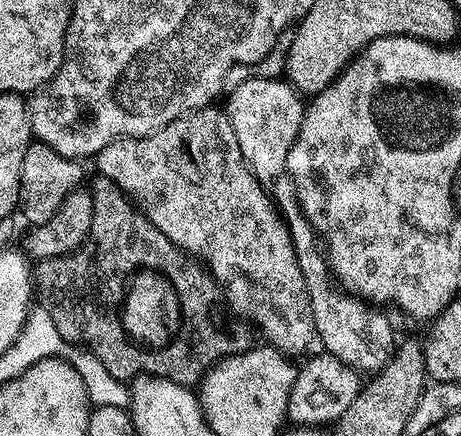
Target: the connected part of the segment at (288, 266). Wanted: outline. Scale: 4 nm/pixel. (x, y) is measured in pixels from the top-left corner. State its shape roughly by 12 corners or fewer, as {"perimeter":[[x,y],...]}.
{"perimeter":[[222,108],[97,154],[288,358],[315,320]]}

